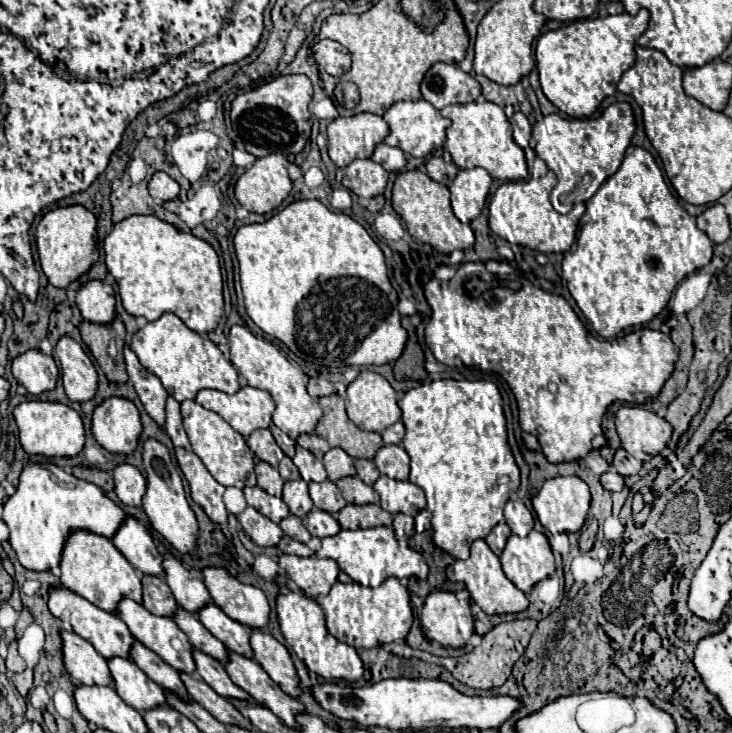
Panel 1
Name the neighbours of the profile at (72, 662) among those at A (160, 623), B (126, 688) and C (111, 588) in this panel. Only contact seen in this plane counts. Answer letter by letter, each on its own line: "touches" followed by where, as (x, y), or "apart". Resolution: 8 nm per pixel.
A: apart
B: touches (110, 672)
C: apart

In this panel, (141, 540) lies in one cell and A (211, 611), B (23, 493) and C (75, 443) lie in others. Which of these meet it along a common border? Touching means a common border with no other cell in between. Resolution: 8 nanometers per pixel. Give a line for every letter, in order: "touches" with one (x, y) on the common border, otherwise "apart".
A: apart
B: touches (118, 528)
C: apart

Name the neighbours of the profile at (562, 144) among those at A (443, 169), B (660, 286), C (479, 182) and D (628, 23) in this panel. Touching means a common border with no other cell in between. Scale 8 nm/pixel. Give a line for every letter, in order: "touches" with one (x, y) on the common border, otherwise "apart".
A: apart
B: touches (609, 176)
C: apart
D: touches (580, 118)

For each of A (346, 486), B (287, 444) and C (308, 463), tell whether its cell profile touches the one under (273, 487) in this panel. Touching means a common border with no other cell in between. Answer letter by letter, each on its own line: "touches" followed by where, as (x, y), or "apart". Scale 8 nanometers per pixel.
A: apart
B: apart
C: apart

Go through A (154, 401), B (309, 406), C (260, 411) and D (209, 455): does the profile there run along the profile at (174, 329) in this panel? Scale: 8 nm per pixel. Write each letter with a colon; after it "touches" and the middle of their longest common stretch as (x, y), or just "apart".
A: touches (147, 370)
B: touches (236, 369)
C: touches (219, 390)
D: touches (186, 400)

